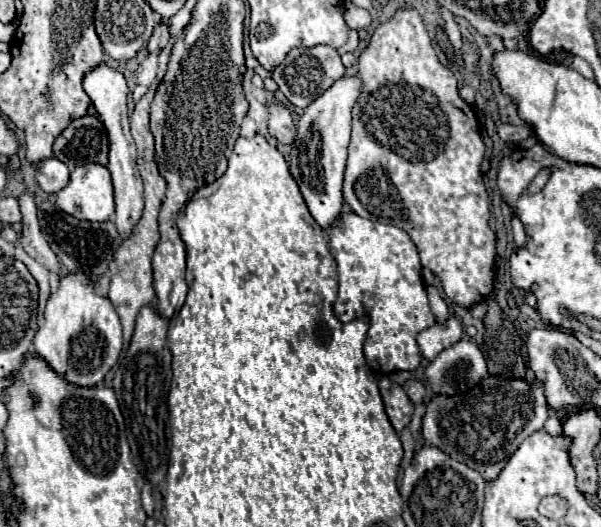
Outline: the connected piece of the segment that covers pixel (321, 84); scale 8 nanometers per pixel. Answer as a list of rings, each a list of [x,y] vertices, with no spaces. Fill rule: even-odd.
[[[319,44],[311,48],[293,48],[285,62],[273,70],[273,80],[279,84],[279,90],[299,108],[307,108],[317,96],[321,96],[333,82],[345,76],[345,66],[335,48]]]

